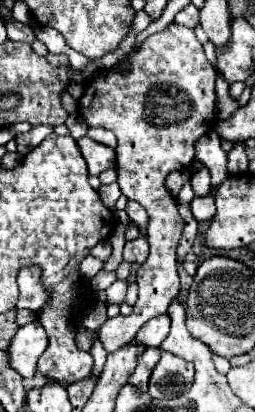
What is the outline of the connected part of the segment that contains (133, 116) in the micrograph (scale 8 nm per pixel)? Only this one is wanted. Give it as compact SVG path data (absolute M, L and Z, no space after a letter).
M172 23L144 41L144 45L134 53L128 73L120 75L116 71L100 71L96 79L86 85L86 93L80 99L80 111L86 123L90 127L110 129L118 137L118 185L122 193L128 199L138 201L150 217L150 255L138 269L136 279L140 289L138 303L130 317L108 319L98 331L108 353L130 343L146 321L166 313L170 301L180 291L176 245L184 223L174 197L164 187L164 181L172 171L186 169L194 161L196 139L212 129L216 121L214 83L216 69L208 63L194 31Z

